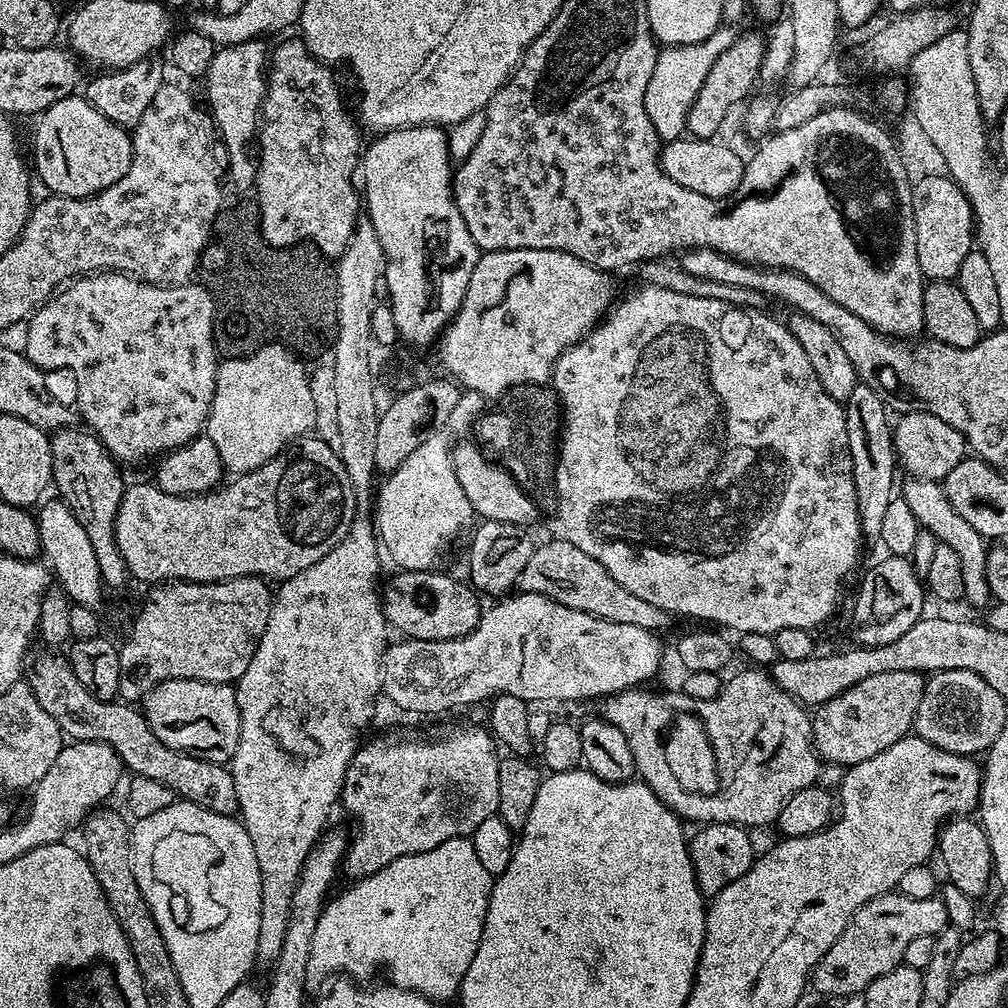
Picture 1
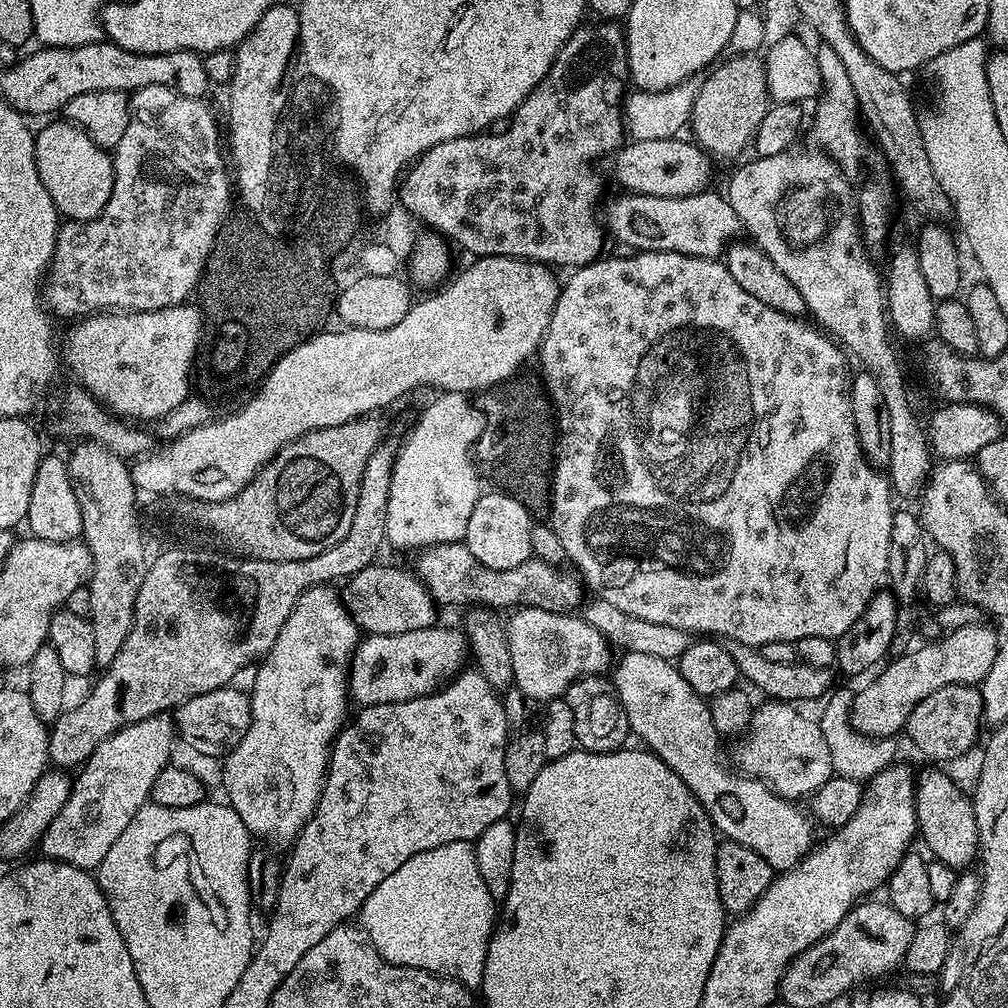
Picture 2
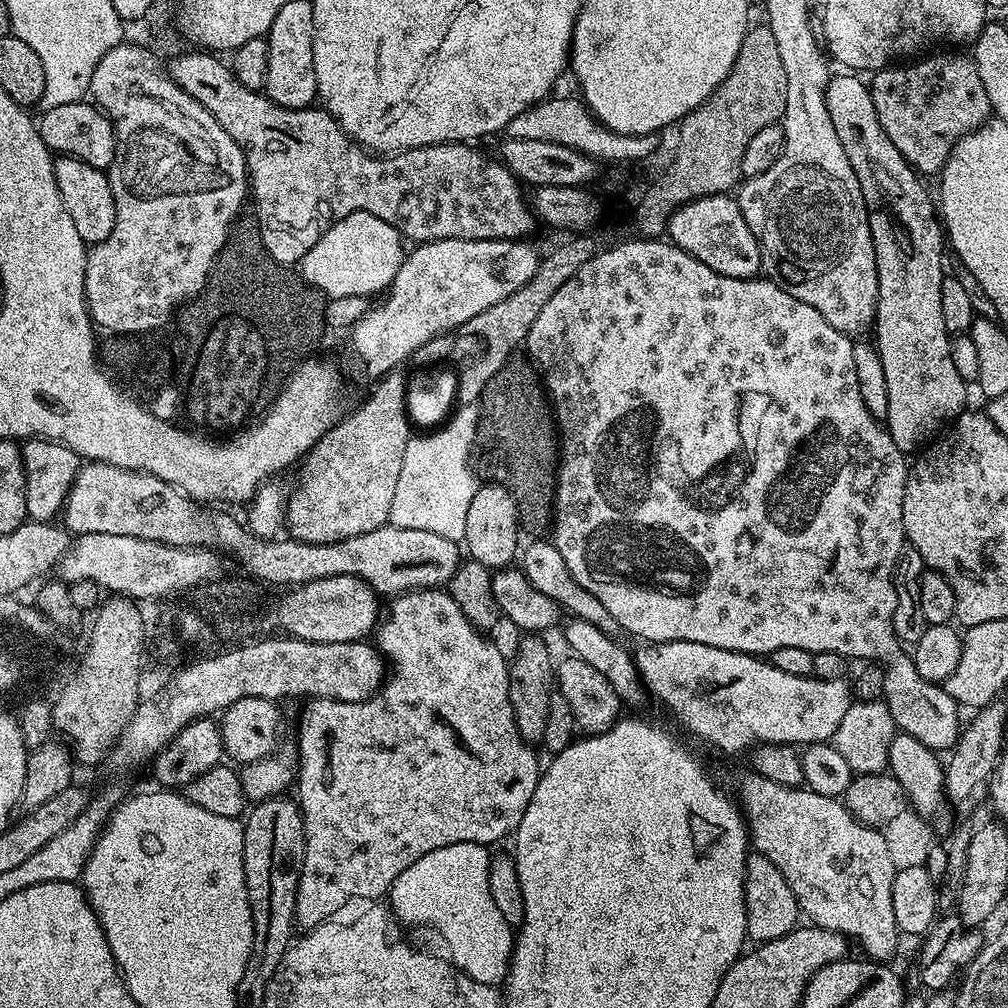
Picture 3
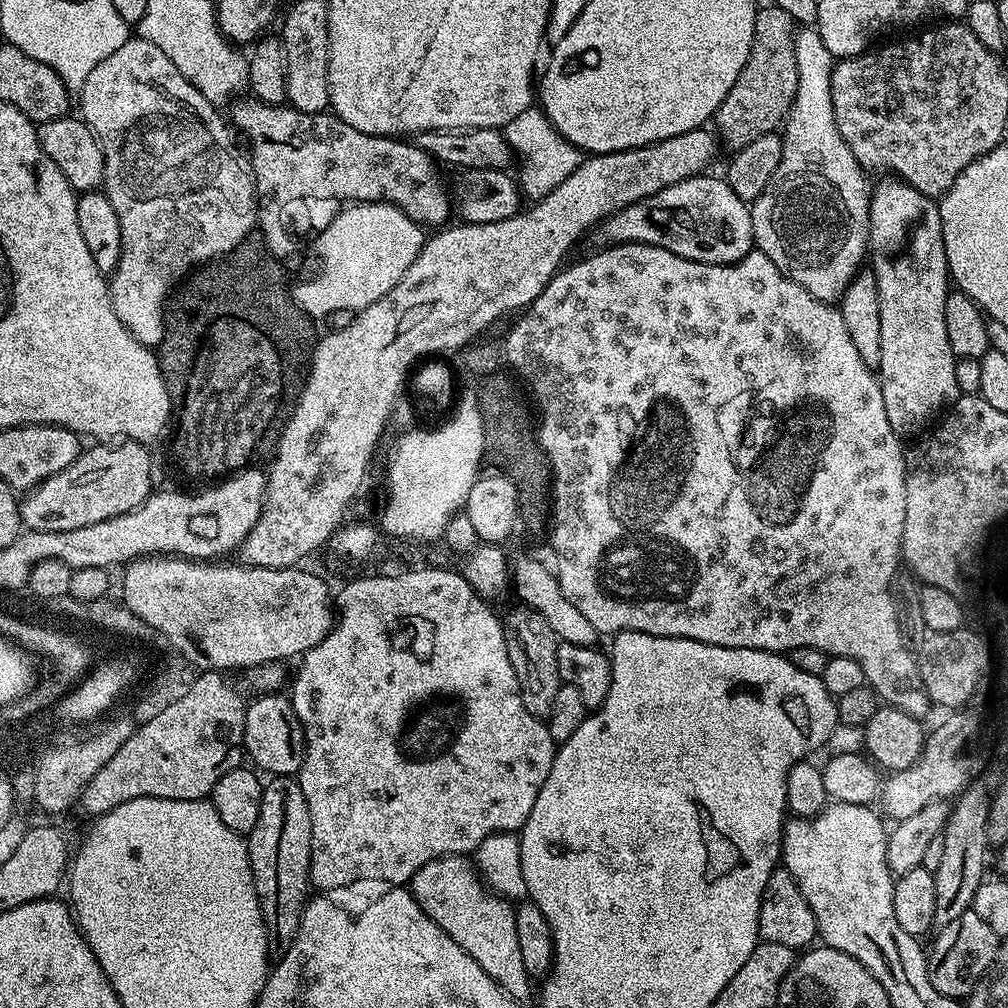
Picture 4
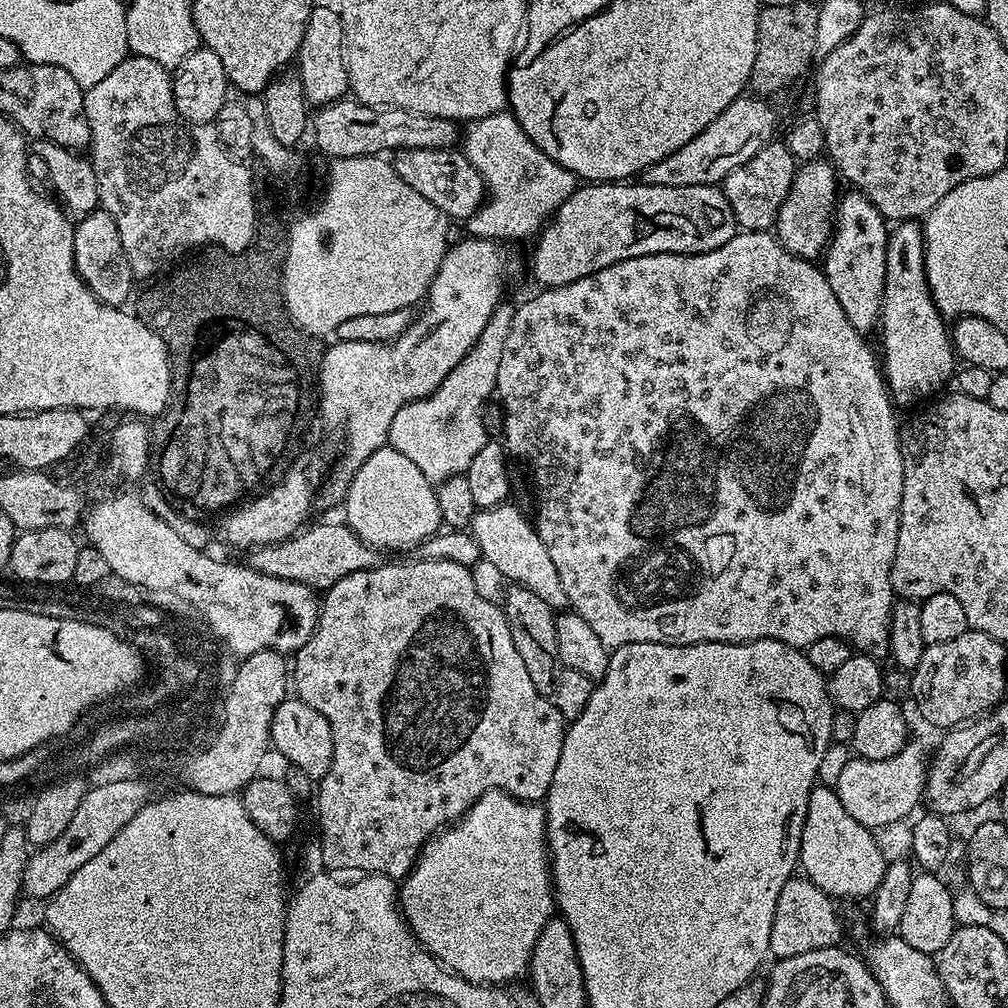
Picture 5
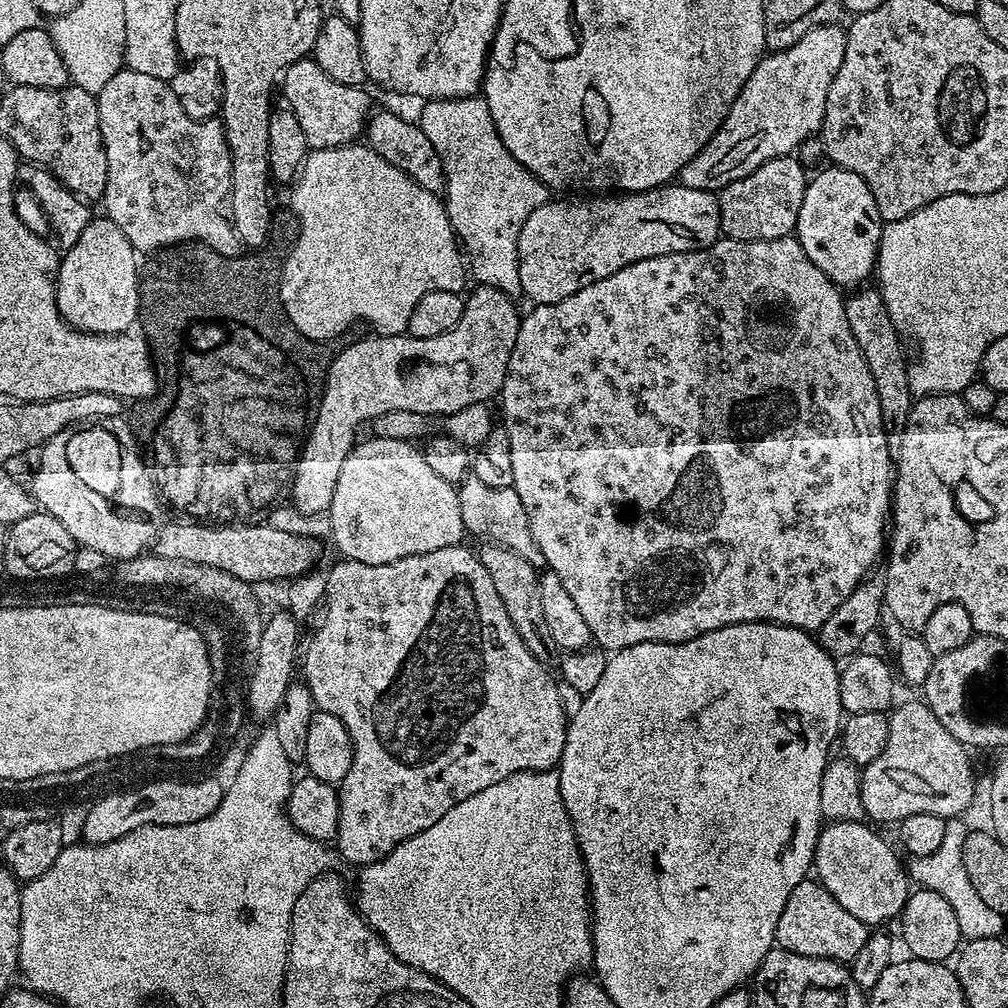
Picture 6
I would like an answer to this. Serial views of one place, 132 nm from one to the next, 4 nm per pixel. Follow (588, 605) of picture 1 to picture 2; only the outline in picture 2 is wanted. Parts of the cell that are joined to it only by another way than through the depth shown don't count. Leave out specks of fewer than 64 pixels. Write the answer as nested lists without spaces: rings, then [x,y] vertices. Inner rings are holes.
[[[462,542],[436,544],[423,549],[417,556],[415,573],[442,606],[488,607],[493,610],[536,608],[568,614],[577,611],[585,599],[586,590],[581,577],[549,561],[533,558],[513,569],[492,570],[478,562]]]

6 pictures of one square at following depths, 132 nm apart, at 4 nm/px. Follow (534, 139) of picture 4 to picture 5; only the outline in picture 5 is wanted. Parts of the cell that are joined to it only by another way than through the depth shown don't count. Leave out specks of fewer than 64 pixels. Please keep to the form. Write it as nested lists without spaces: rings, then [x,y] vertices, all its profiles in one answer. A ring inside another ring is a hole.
[[[508,110],[471,121],[462,132],[462,151],[474,170],[484,179],[486,189],[486,203],[466,221],[466,228],[472,231],[469,233],[477,240],[509,242],[508,240],[524,240],[531,232],[539,233],[546,221],[562,206],[562,202],[566,202],[566,198],[570,198],[570,194],[578,187],[575,174],[558,166],[554,158],[538,150],[524,127]]]

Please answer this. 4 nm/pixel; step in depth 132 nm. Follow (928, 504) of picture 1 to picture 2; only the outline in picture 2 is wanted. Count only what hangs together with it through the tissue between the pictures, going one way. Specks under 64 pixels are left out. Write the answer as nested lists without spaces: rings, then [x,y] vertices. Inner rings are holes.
[[[789,150],[782,154],[774,154],[773,156],[762,156],[759,158],[752,158],[749,164],[744,164],[732,177],[728,180],[728,192],[726,191],[726,199],[730,202],[730,206],[734,206],[734,214],[738,214],[743,231],[749,232],[751,239],[754,241],[756,247],[761,248],[763,252],[768,255],[770,262],[774,262],[774,266],[778,266],[778,270],[782,270],[782,274],[786,274],[786,278],[790,278],[790,282],[794,284],[795,289],[798,290],[798,294],[802,294],[804,299],[805,309],[809,313],[813,312],[816,315],[815,323],[819,325],[821,329],[827,335],[835,338],[847,351],[850,353],[851,359],[857,360],[860,363],[859,367],[870,374],[873,380],[878,382],[878,386],[881,387],[882,396],[885,399],[886,410],[890,419],[890,462],[886,469],[886,475],[889,479],[889,483],[892,485],[893,491],[900,497],[910,496],[914,493],[916,495],[923,491],[927,485],[927,480],[931,475],[932,454],[930,451],[930,445],[927,441],[927,431],[923,426],[923,423],[919,422],[916,418],[912,406],[908,400],[908,392],[904,384],[904,372],[900,364],[900,360],[896,357],[896,352],[892,349],[892,344],[888,341],[888,332],[890,336],[890,321],[886,311],[886,292],[882,287],[882,276],[876,273],[876,268],[872,265],[869,249],[865,248],[862,239],[862,220],[858,215],[858,196],[852,193],[849,177],[845,176],[840,171],[839,167],[829,156],[824,155],[819,150],[813,150],[813,152],[796,152],[797,150]]]

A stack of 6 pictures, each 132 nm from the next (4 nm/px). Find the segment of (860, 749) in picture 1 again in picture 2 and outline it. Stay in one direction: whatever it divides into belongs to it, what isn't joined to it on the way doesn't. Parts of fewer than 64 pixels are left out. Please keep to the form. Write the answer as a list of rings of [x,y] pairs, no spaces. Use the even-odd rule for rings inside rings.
[[[983,622],[941,635],[935,642],[925,643],[928,644],[925,648],[898,657],[881,676],[873,675],[873,680],[852,697],[852,725],[867,736],[892,738],[897,735],[895,732],[905,731],[914,706],[922,698],[930,698],[934,690],[951,684],[983,684],[986,674],[990,674],[990,666],[994,666],[998,647],[998,635],[987,626]]]

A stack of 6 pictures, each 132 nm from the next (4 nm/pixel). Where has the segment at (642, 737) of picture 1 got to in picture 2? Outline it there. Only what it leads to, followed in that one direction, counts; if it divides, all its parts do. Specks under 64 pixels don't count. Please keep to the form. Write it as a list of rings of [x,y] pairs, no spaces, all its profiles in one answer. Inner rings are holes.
[[[769,699],[757,707],[748,724],[747,732],[739,737],[735,759],[739,771],[754,776],[773,788],[787,800],[799,801],[799,796],[811,797],[834,773],[830,762],[830,746],[822,738],[822,730],[815,719],[807,720],[795,703]],[[740,759],[740,764],[739,760]]]

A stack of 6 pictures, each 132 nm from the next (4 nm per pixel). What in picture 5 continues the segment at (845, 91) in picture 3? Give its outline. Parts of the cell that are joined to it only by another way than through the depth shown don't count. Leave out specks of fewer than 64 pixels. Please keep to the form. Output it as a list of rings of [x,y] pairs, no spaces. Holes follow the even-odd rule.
[[[901,220],[888,234],[886,278],[884,279],[884,297],[878,325],[879,332],[881,338],[884,339],[882,372],[895,405],[902,407],[918,402],[936,391],[939,393],[942,390],[940,388],[947,381],[948,383],[951,381],[958,360],[952,350],[950,332],[946,327],[945,317],[941,316],[928,285],[926,266],[924,265],[924,230],[916,220]]]

